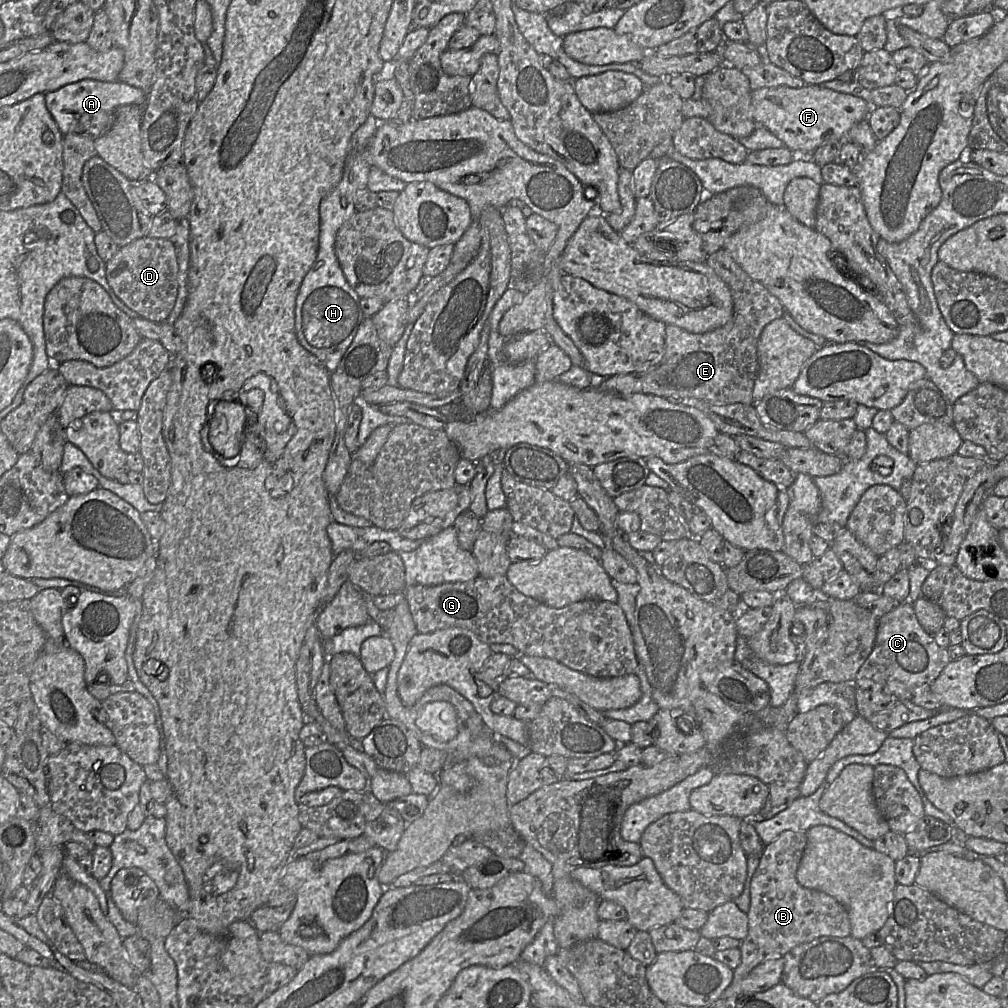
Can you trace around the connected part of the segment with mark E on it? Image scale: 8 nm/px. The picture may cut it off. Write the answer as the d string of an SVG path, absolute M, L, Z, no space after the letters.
M724 248L708 254L704 261L730 288L733 301L731 320L720 328L701 334L691 333L678 326L667 324L664 351L657 363L644 371L606 378L594 389L620 394L652 394L666 399L673 396L694 397L714 404L754 404L753 387L759 370L758 339L767 324L775 319L783 318L785 309L778 298L761 283L752 279Z

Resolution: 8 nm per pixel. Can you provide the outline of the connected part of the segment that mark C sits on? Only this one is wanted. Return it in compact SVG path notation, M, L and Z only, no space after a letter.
M905 601L878 619L873 649L853 683L860 689L911 700L917 693L929 690L930 685L950 661L948 649L939 646L933 635L921 627L913 603Z

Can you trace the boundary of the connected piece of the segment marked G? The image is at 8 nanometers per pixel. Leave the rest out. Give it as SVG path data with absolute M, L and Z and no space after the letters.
M479 575L478 577L465 581L465 582L451 582L443 583L435 586L426 586L420 584L409 584L402 591L404 598L408 602L409 610L414 620L416 629L418 633L426 634L436 630L450 628L450 627L460 627L468 629L474 632L481 641L487 644L502 644L507 643L514 646L517 650L518 655L528 655L528 656L538 656L557 660L558 662L566 665L567 667L601 678L608 677L619 677L628 674L636 674L638 668L638 661L634 650L634 640L631 628L626 620L625 614L622 608L617 605L617 603L602 601L602 600L581 600L572 604L569 604L562 608L552 608L543 604L531 597L525 596L519 592L509 580L503 576L494 576L490 578L483 577Z

